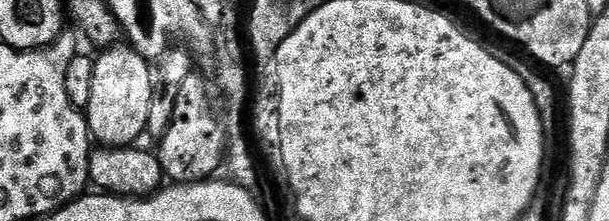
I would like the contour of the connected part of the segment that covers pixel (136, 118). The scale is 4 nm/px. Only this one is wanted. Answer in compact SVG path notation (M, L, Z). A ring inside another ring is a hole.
M129 45L118 46L103 50L95 58L92 101L84 108L91 136L104 147L129 147L146 135L148 108L152 105L156 82L151 64L140 52Z

